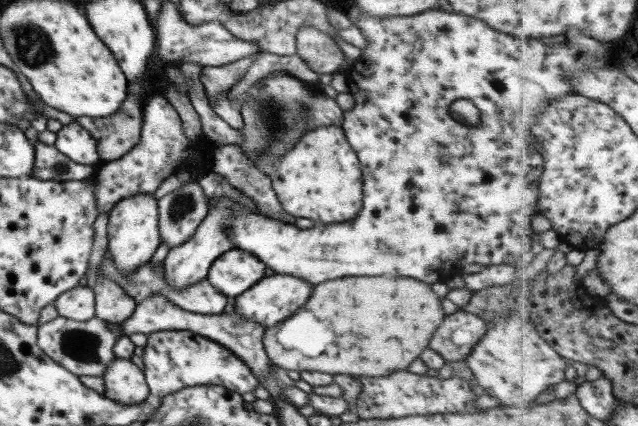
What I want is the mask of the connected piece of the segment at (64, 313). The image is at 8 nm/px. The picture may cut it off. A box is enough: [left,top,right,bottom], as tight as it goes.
[53,285,94,322]

